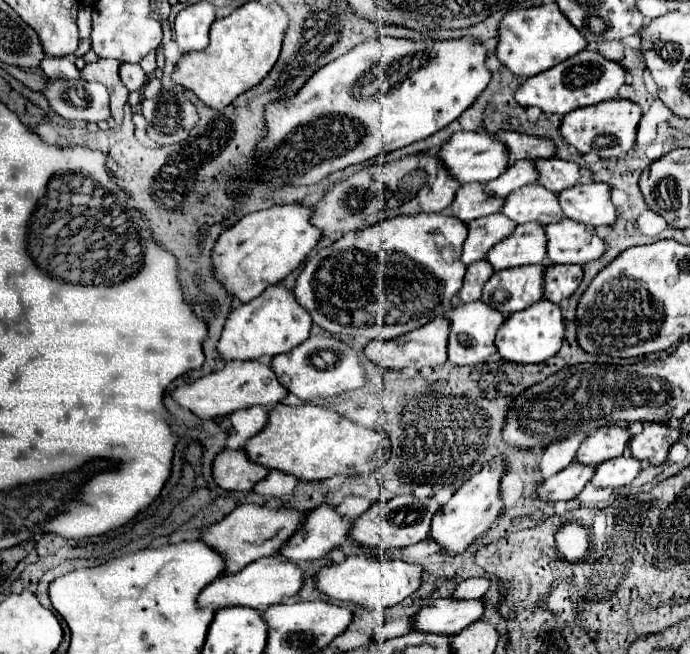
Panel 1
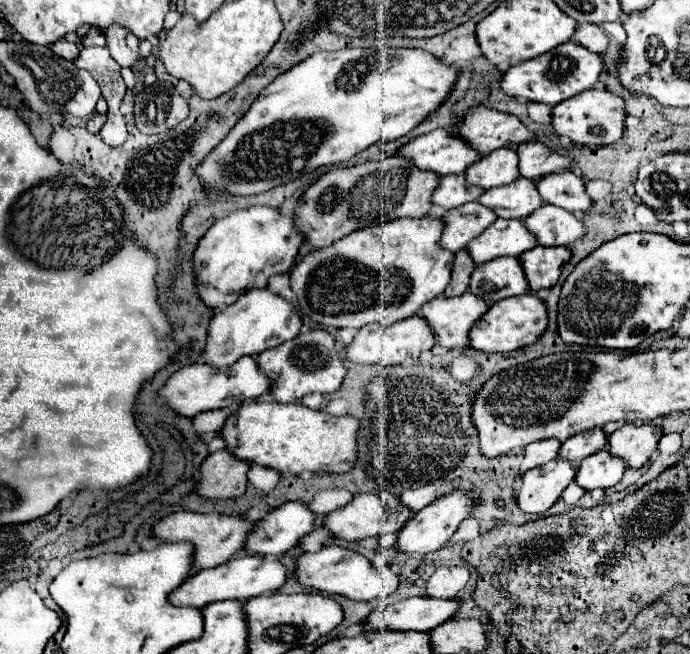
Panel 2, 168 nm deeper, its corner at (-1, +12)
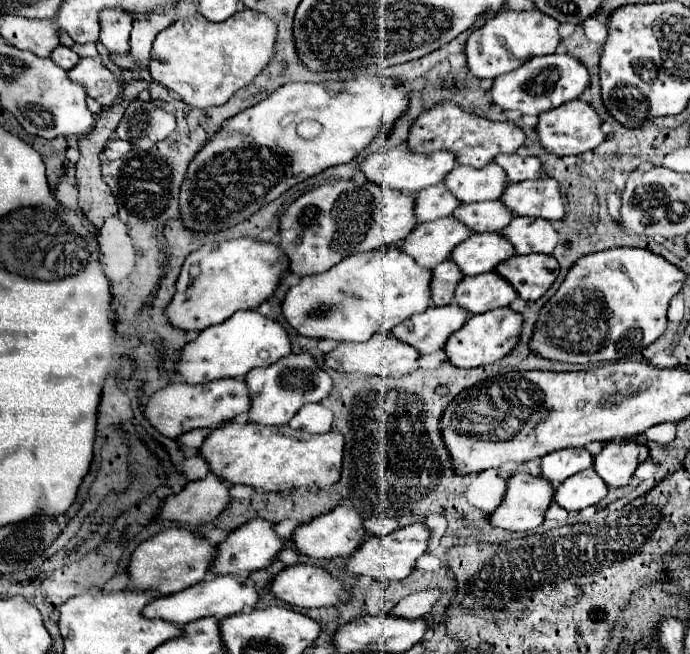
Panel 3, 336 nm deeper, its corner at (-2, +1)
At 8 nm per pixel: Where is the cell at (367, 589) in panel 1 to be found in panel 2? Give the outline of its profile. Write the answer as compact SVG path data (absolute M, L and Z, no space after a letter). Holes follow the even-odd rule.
M323 546L317 554L301 554L297 558L297 580L303 586L315 588L323 594L341 594L351 600L363 602L369 602L373 598L385 598L393 594L399 586L399 574L395 574L391 568L385 566L377 570L373 562L367 560L363 554L341 546Z

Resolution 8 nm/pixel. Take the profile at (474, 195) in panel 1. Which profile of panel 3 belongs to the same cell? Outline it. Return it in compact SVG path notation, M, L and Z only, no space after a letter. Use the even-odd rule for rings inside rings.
M442 183L432 185L414 195L414 217L416 221L432 221L448 217L458 205L460 203L456 203L454 195Z

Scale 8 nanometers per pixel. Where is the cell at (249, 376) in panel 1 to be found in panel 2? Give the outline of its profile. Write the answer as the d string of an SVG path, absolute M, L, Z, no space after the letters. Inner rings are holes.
M243 356L235 364L225 366L225 368L217 368L211 364L191 364L187 368L181 368L165 382L159 394L169 402L173 410L177 410L183 416L193 418L205 410L229 408L245 400L255 400L261 394L269 392L271 384L273 380L259 370L257 360L253 356Z

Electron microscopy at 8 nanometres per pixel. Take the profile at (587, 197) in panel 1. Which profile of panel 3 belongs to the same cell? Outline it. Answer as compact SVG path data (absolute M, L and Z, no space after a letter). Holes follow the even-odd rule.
M552 177L508 183L500 201L518 217L540 217L548 221L564 217L564 197L558 189L558 181Z

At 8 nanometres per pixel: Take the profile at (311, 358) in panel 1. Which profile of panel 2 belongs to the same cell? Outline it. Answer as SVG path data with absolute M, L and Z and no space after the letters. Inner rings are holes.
M309 330L289 342L265 350L259 354L257 364L271 380L275 380L275 386L271 388L275 400L285 404L297 402L311 392L321 392L321 394L335 392L347 374L347 368L339 358L335 338L327 330Z

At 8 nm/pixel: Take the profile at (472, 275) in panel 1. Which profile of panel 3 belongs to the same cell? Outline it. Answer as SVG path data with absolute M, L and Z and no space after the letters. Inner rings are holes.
M442 261L432 269L432 281L430 281L430 295L432 305L448 305L452 301L452 291L456 291L456 283L460 283L462 275L460 269L450 261Z

